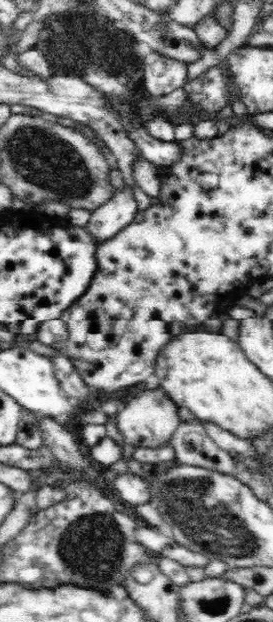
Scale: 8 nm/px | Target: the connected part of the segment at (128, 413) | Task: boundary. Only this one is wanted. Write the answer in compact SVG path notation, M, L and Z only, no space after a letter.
M144 390L136 395L129 396L122 404L116 416L117 429L123 435L126 445L135 445L136 448L149 450L163 450L169 445L172 435L181 423L177 406L168 394L156 390Z

